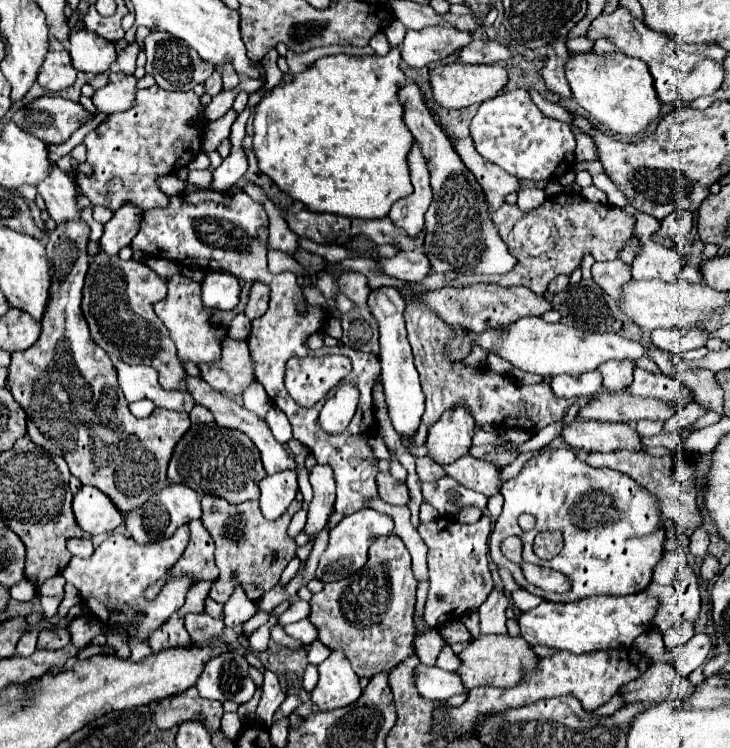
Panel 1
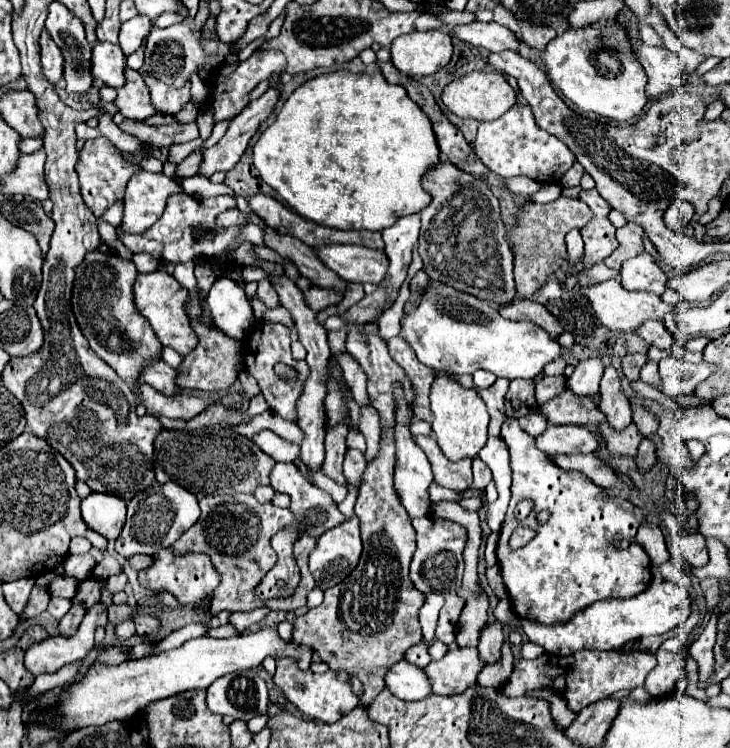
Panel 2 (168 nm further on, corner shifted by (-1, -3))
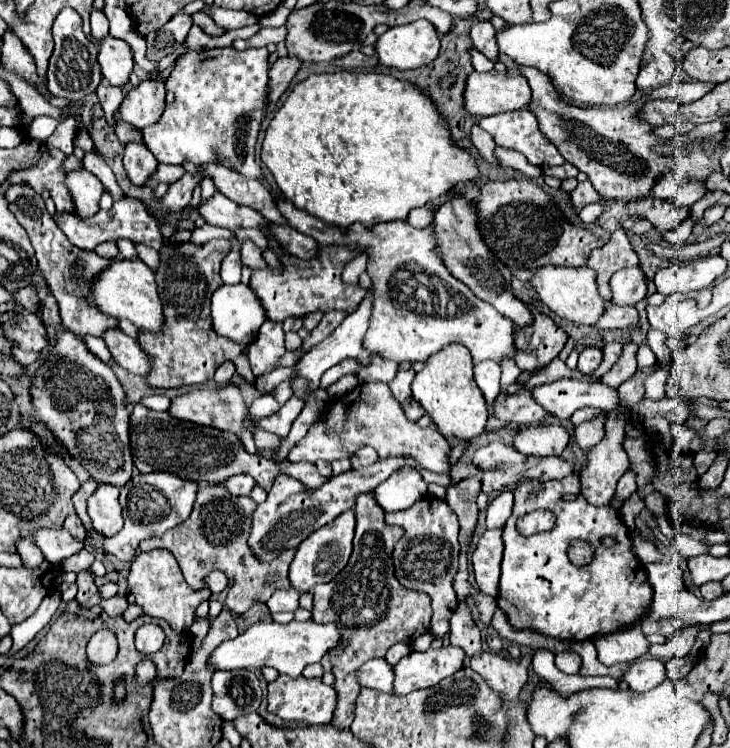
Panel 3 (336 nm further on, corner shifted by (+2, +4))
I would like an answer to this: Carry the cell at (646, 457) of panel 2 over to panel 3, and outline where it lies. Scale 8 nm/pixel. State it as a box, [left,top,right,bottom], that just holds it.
[611,470,637,510]

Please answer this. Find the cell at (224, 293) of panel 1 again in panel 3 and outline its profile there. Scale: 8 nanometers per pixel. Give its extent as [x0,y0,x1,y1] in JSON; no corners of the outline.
[211,284,267,346]

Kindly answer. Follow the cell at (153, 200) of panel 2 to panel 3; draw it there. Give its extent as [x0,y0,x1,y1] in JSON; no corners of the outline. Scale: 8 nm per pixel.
[123,142,157,186]

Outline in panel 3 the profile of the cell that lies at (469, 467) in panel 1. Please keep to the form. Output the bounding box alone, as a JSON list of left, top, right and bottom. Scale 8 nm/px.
[287,382,451,472]

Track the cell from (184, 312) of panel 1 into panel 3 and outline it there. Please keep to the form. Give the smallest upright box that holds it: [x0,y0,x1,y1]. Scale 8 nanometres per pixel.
[87,258,163,332]

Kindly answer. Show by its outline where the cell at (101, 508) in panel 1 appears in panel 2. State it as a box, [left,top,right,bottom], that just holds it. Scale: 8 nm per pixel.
[82,493,126,539]

